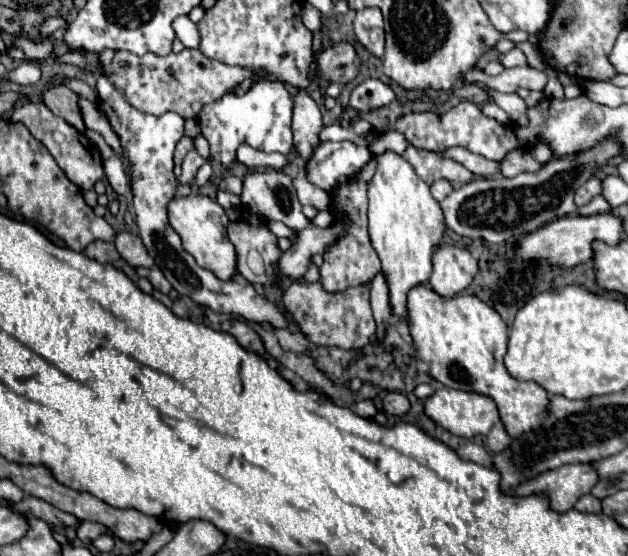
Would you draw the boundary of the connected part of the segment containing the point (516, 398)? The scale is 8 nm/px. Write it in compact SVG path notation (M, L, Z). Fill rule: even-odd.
M425 284L415 286L407 294L409 330L417 346L417 356L431 360L431 376L447 388L459 388L493 398L501 422L511 438L539 428L549 416L547 392L535 382L515 380L503 366L507 352L507 326L501 316L477 296L459 294L451 300L437 296Z

